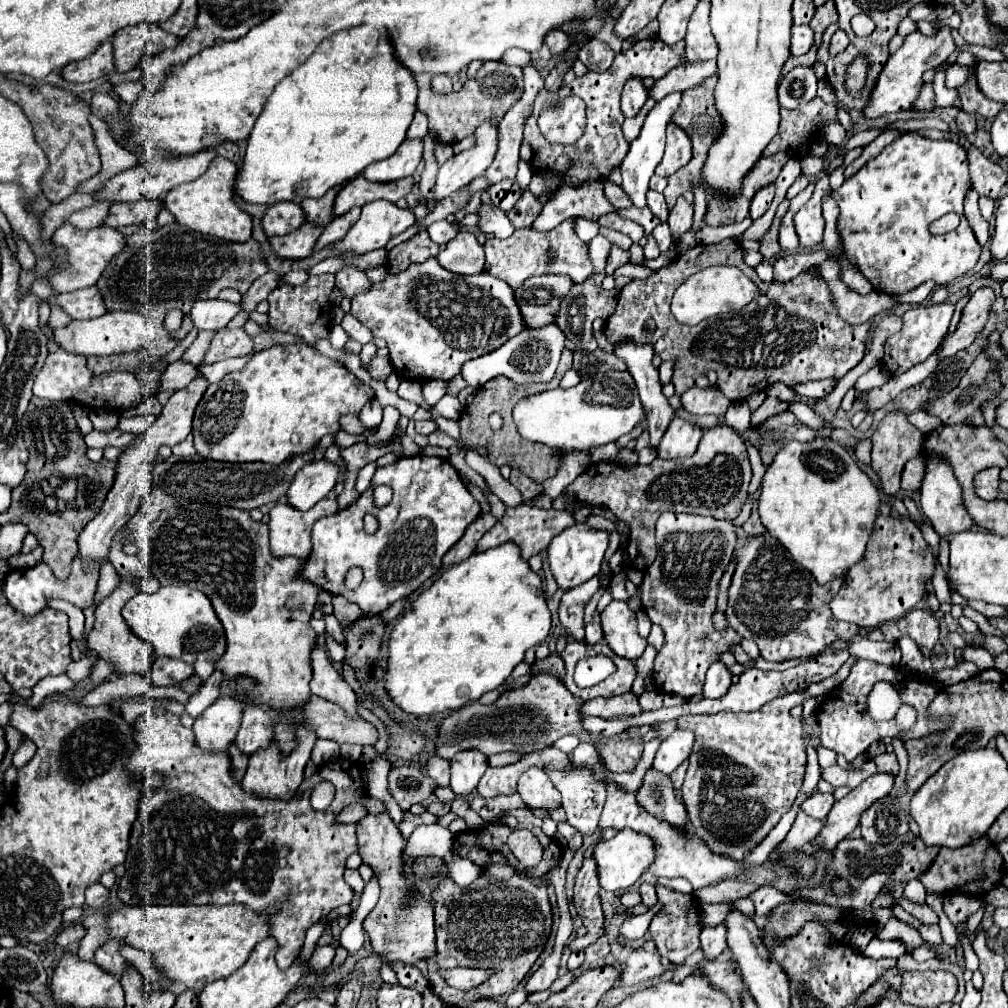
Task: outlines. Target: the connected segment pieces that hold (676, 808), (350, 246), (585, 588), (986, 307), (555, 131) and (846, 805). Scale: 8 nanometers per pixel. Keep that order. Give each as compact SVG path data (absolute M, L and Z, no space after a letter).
M649 770L643 778L643 786L637 792L637 800L641 802L641 806L667 820L669 824L675 826L685 826L687 824L687 812L683 802L675 796L673 784L669 780L669 776L657 772L657 770Z
M375 200L363 206L361 218L353 224L349 234L335 243L339 250L362 255L377 248L385 248L391 238L415 224L415 216L407 208L399 208L389 200Z
M595 576L593 580L587 580L585 584L579 584L577 588L571 588L563 594L559 604L559 620L561 626L567 632L567 638L581 640L583 638L583 606L589 602L589 598L601 590L601 578Z
M989 286L979 288L971 296L969 304L963 310L963 316L961 316L961 322L959 322L957 330L943 340L941 360L949 358L949 356L955 356L959 350L965 350L967 346L973 344L973 340L983 332L983 328L989 320L991 306L995 304L995 298L997 296L995 296L993 288L989 288Z
M569 96L559 106L543 108L539 130L551 144L561 144L555 142L557 138L567 138L567 144L575 144L585 132L585 102L579 96Z
M885 772L863 780L845 798L833 804L827 816L827 826L821 830L815 842L823 844L825 850L835 850L835 846L859 826L861 812L865 812L865 808L869 808L869 804L875 804L881 796L887 796L893 790L893 784L895 776L889 776Z

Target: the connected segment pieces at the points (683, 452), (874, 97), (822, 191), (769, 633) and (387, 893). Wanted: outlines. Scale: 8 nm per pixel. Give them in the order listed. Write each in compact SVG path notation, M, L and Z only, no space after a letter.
M675 416L657 446L659 458L689 458L697 450L697 444L703 436L703 428L697 424Z
M941 26L935 36L925 36L921 32L909 34L905 38L903 46L897 52L893 52L889 56L887 64L883 66L883 72L879 74L877 86L871 94L869 106L863 110L863 116L865 118L877 118L877 116L891 114L891 112L913 110L913 104L919 98L919 92L921 92L921 86L923 86L923 72L943 64L953 50L955 50L955 42L953 42L949 26Z
M823 176L815 184L815 192L813 192L811 200L795 214L795 228L799 234L801 248L811 250L811 248L821 246L821 236L823 236L823 228L825 228L821 204L823 204L823 198L829 194L831 194L831 186L827 182L827 176Z
M765 532L759 536L737 538L733 560L737 566L729 586L729 604L725 610L727 626L741 638L755 640L765 660L807 660L821 654L831 642L853 640L859 634L855 624L837 620L829 608L829 602L839 592L843 578L837 578L825 586L817 584L813 574L797 566L773 534Z
M381 812L381 816L367 814L357 822L357 844L361 858L373 868L373 872L377 872L381 886L381 898L363 922L373 950L385 954L389 960L403 960L407 964L415 964L417 960L433 956L433 906L423 896L417 896L413 892L413 884L401 872L401 850L405 848L405 838L401 836L397 824L387 812Z

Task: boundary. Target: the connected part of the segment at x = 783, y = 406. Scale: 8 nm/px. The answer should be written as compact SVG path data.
M765 398L765 402L751 414L751 428L757 428L757 424L763 424L765 418L777 416L779 412L785 412L789 408L787 402L777 398Z

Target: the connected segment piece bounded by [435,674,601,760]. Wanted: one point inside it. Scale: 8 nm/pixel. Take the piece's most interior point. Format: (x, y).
(531, 718)

